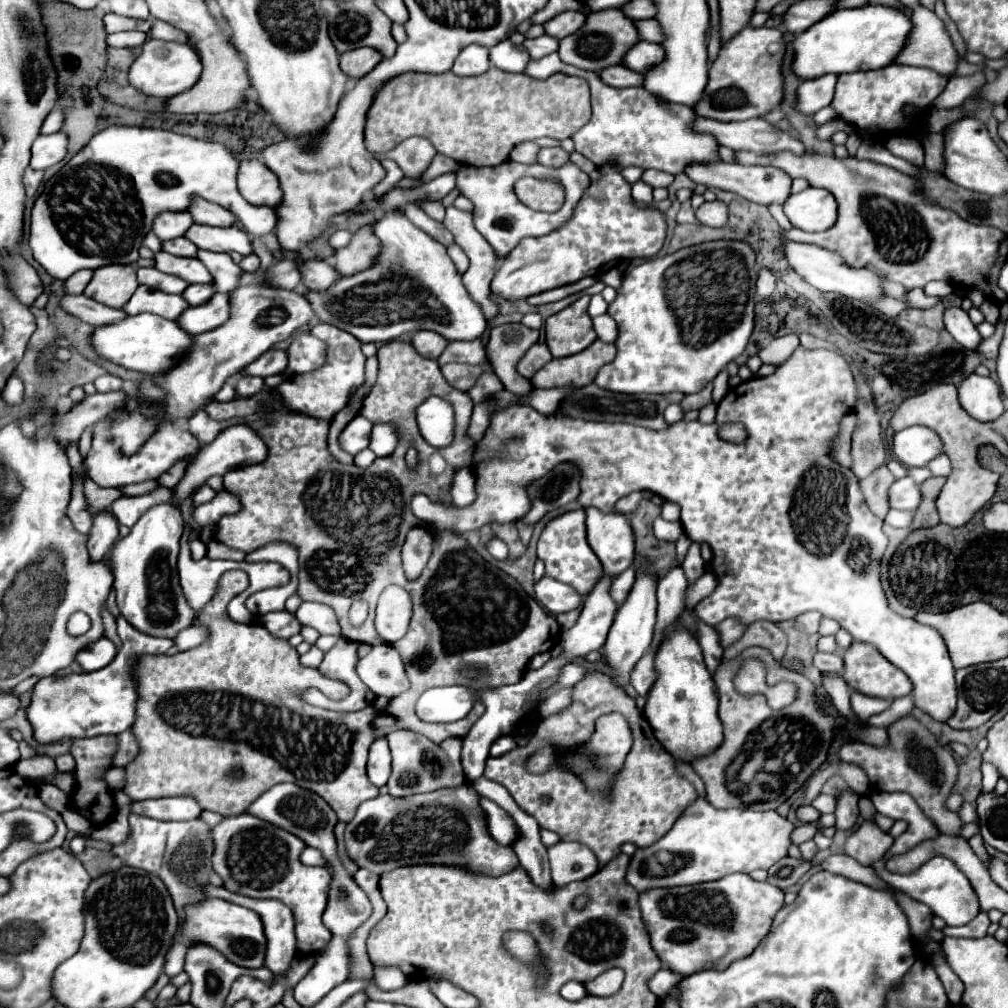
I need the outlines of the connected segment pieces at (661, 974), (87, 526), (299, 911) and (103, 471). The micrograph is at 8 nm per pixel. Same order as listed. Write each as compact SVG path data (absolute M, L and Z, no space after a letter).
M659 969L659 971L647 981L647 985L649 985L649 989L651 989L657 997L663 997L663 995L667 995L679 981L681 981L681 975L673 973L673 971L669 971L669 969Z
M75 469L71 473L71 477L73 477L73 499L69 503L67 515L73 521L75 529L87 535L91 531L91 525L93 525L93 513L87 507L87 497L83 493L83 479L77 475Z
M249 813L235 817L223 817L217 827L213 827L213 869L225 883L225 889L259 899L279 899L291 907L295 915L297 949L301 955L319 953L331 939L329 929L323 925L321 915L327 907L327 887L331 875L325 867L307 867L299 861L305 843L263 819Z
M109 417L109 423L105 423L105 419L103 419L95 425L93 445L87 455L89 477L99 487L123 487L123 485L141 483L147 479L159 479L159 475L169 471L169 467L173 467L173 463L177 463L177 459L193 455L199 447L199 441L191 435L187 425L179 421L179 423L161 423L161 427L157 427L157 431L149 437L149 443L143 443L133 455L121 455L121 451L117 451L115 443L103 445L103 439L109 439L109 427L113 427L113 417Z

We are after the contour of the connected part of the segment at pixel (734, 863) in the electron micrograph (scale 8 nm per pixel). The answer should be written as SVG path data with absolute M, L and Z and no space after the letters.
M697 797L679 815L677 823L667 831L667 835L663 835L657 843L653 843L653 847L643 847L633 853L625 879L641 893L649 891L651 887L681 887L681 885L715 881L735 871L751 873L755 869L769 869L773 863L777 863L787 855L793 829L795 825L789 819L781 817L777 811L755 813L743 809L713 809L705 797Z

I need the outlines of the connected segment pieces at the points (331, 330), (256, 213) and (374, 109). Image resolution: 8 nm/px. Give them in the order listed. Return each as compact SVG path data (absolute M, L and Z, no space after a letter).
M319 323L319 325L311 327L311 335L325 341L329 347L325 365L313 373L307 373L307 375L293 375L293 377L285 379L285 383L281 383L273 391L277 395L281 395L281 405L285 403L287 411L331 421L333 415L337 415L337 411L341 411L341 407L345 407L345 403L349 401L353 391L357 391L357 387L363 385L367 357L361 351L359 339L355 339L347 331L341 331L339 327L333 327L329 323Z
M109 125L93 135L85 149L45 183L43 193L37 197L31 211L29 245L33 257L55 279L67 279L81 269L97 269L111 263L133 265L139 259L139 247L143 237L151 231L153 219L163 211L187 211L193 197L201 197L229 209L247 227L247 233L253 239L263 239L273 233L277 221L275 213L271 207L255 207L241 197L235 183L237 169L239 161L233 157L229 147L217 141L203 141L167 129Z
M495 67L477 77L457 77L451 71L441 75L405 73L379 89L377 99L367 113L365 145L371 153L387 153L401 141L419 135L429 139L439 155L451 157L457 163L473 167L497 167L509 159L509 153L519 143L535 141L539 137L569 139L589 121L589 117L589 85L579 77L569 77L563 73L555 73L545 81L531 79L523 73L505 73Z

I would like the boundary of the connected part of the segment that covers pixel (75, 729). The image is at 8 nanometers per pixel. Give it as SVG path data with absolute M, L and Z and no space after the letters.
M123 617L117 619L117 633L123 645L107 667L93 673L43 677L35 685L31 705L27 709L27 719L31 721L35 739L39 743L51 743L63 737L75 739L75 737L95 737L95 735L109 735L109 733L117 735L135 723L135 709L139 699L135 665L141 655L167 653L173 647L173 641L139 633Z

